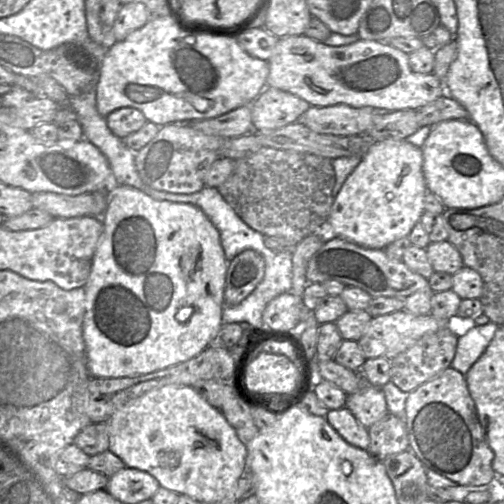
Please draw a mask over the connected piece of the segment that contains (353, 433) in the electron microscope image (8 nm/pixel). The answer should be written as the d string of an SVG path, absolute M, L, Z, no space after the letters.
M348 408L329 410L325 418L347 443L368 450L370 443L368 428L363 426Z

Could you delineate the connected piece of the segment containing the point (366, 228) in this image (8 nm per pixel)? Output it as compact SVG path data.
M406 139L373 142L334 197L325 233L371 249L385 249L390 243L408 237L425 212L424 196L428 189L422 171L422 163L422 148L413 145Z

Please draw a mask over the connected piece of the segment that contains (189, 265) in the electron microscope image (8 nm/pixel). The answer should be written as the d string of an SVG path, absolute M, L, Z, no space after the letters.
M112 182L109 188L109 202L101 219L103 230L94 252L88 280L84 285L83 340L86 350L86 366L91 378L137 377L180 364L199 355L210 345L220 329L222 309L225 305L224 287L229 262L225 258L217 228L195 205L155 200L132 186L115 184L115 182Z

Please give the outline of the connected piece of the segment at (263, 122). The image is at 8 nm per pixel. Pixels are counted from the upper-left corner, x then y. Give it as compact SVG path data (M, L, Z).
M265 87L251 103L253 129L264 131L282 128L296 122L310 107L307 101L292 93Z

